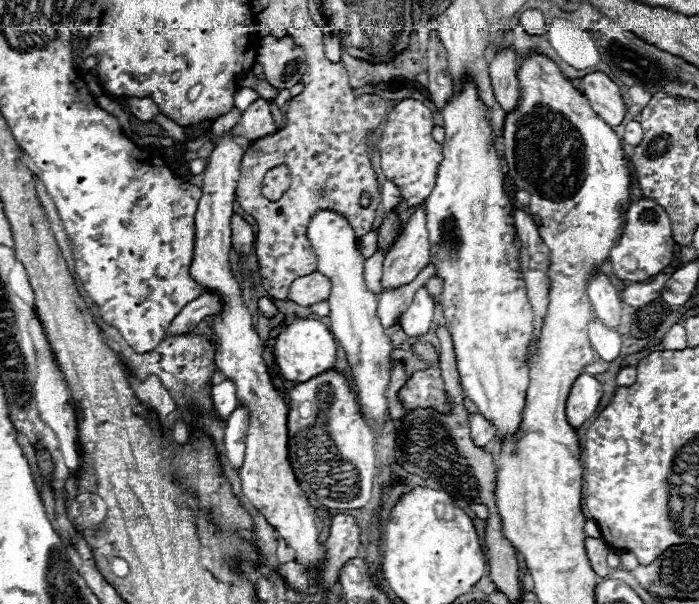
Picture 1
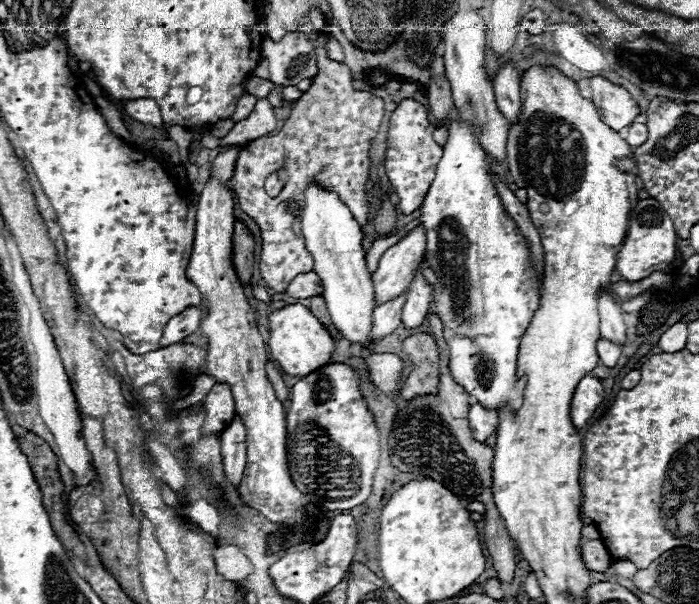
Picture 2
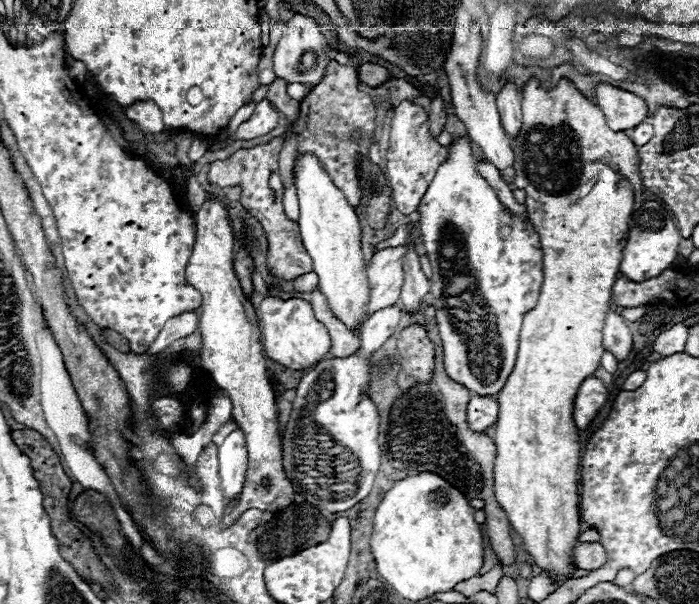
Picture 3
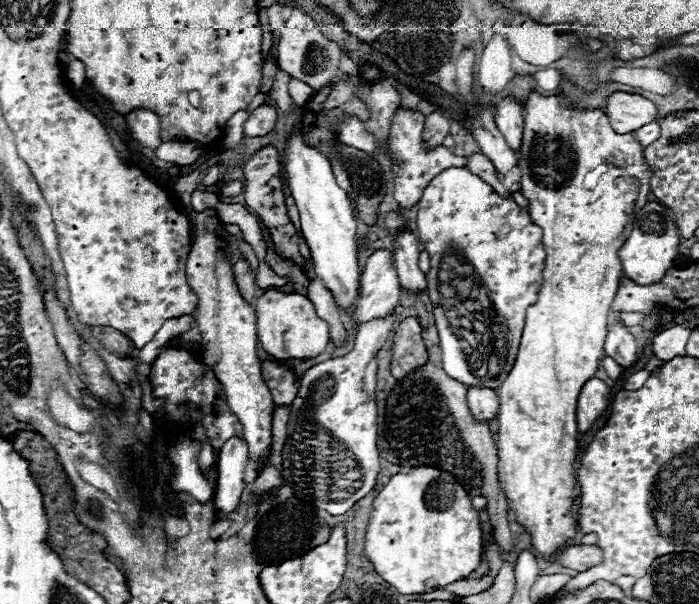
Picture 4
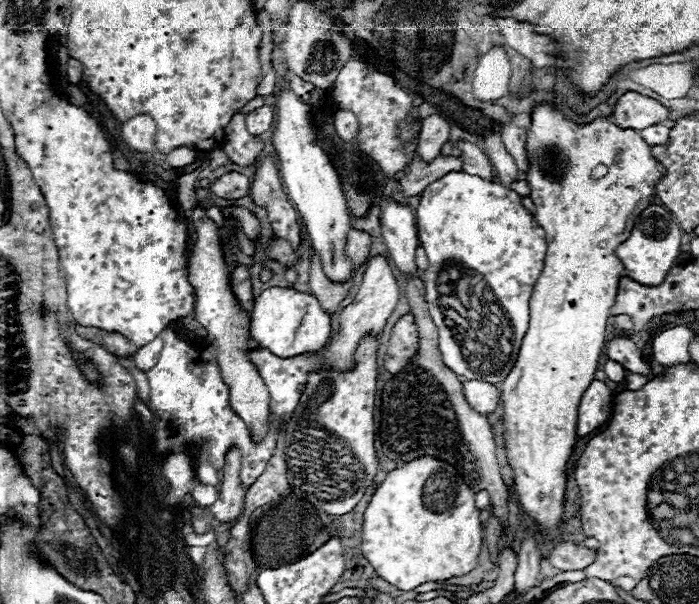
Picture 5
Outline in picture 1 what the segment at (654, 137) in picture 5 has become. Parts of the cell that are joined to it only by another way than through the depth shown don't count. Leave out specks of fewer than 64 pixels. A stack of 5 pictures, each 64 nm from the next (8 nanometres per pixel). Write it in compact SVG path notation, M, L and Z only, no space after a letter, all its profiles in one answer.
M636 120L626 122L622 140L624 140L628 146L636 146L636 144L640 144L640 140L642 140L642 128L640 128L640 124L638 124Z

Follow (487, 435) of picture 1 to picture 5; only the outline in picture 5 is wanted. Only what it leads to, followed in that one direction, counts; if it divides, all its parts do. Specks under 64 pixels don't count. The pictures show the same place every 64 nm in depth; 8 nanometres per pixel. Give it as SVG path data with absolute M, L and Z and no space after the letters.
M464 380L464 396L478 414L490 414L498 408L500 392L496 386L480 380Z

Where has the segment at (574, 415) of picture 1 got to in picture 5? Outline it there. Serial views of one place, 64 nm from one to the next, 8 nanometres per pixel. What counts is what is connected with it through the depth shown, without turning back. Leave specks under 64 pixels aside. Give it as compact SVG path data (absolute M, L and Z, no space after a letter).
M592 380L590 386L584 390L578 406L578 436L590 434L602 422L608 420L612 412L612 390L600 382Z

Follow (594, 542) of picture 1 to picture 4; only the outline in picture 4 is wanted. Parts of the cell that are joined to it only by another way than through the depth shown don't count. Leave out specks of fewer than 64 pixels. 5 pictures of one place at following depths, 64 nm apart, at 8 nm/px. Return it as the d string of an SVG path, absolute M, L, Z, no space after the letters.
M576 544L576 546L568 546L562 556L560 556L560 562L562 566L566 568L572 568L572 570L578 570L578 572L584 572L592 566L598 566L602 562L604 554L598 546L586 546L586 544Z

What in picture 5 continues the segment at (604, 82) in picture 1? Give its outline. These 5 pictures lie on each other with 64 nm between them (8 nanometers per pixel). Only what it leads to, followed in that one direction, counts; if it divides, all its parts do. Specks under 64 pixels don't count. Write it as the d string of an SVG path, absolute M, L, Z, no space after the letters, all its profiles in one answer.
M626 92L618 98L612 110L612 120L620 128L642 130L646 126L668 120L668 108L658 100L642 96L638 92Z

